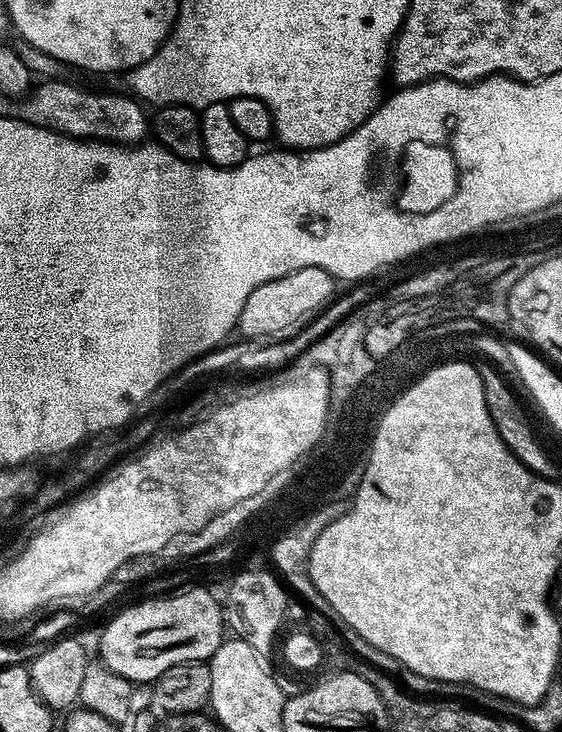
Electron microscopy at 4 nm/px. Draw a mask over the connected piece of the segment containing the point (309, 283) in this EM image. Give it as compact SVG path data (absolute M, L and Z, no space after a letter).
M321 268L294 270L294 274L274 278L274 282L258 286L258 290L246 298L238 325L239 335L252 342L283 340L286 334L295 333L323 312L337 295L336 287L338 284L334 277Z

